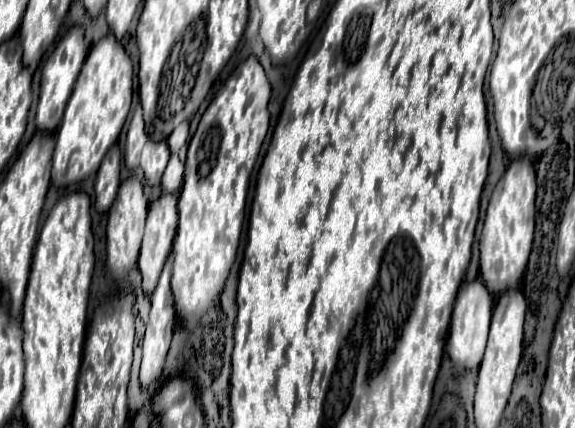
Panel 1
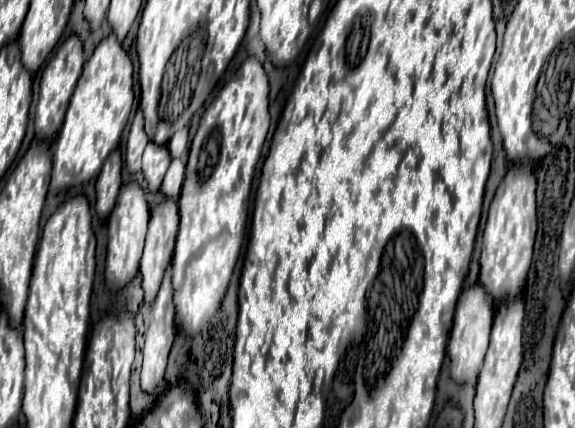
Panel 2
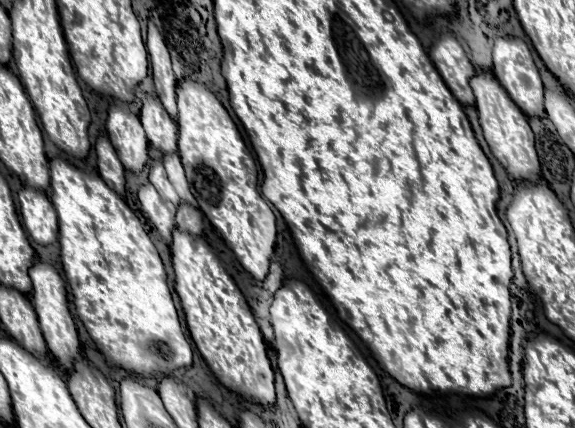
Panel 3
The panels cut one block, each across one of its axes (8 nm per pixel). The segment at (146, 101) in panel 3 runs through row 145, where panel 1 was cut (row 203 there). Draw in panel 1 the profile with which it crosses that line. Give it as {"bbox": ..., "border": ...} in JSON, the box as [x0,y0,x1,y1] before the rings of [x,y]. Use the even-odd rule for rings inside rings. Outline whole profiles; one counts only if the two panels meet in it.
{"bbox":[138,194,178,294],"border":[[[162,194],[148,208],[146,230],[142,240],[142,250],[138,258],[138,268],[142,272],[142,288],[152,294],[156,288],[156,278],[164,266],[164,258],[172,250],[172,240],[178,226],[178,194]]]}

